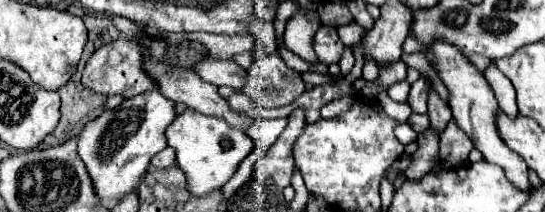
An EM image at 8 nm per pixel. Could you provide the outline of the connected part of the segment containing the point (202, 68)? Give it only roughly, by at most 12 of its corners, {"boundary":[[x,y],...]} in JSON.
{"boundary":[[206,57],[196,73],[218,87],[242,91],[248,71],[232,59]]}

